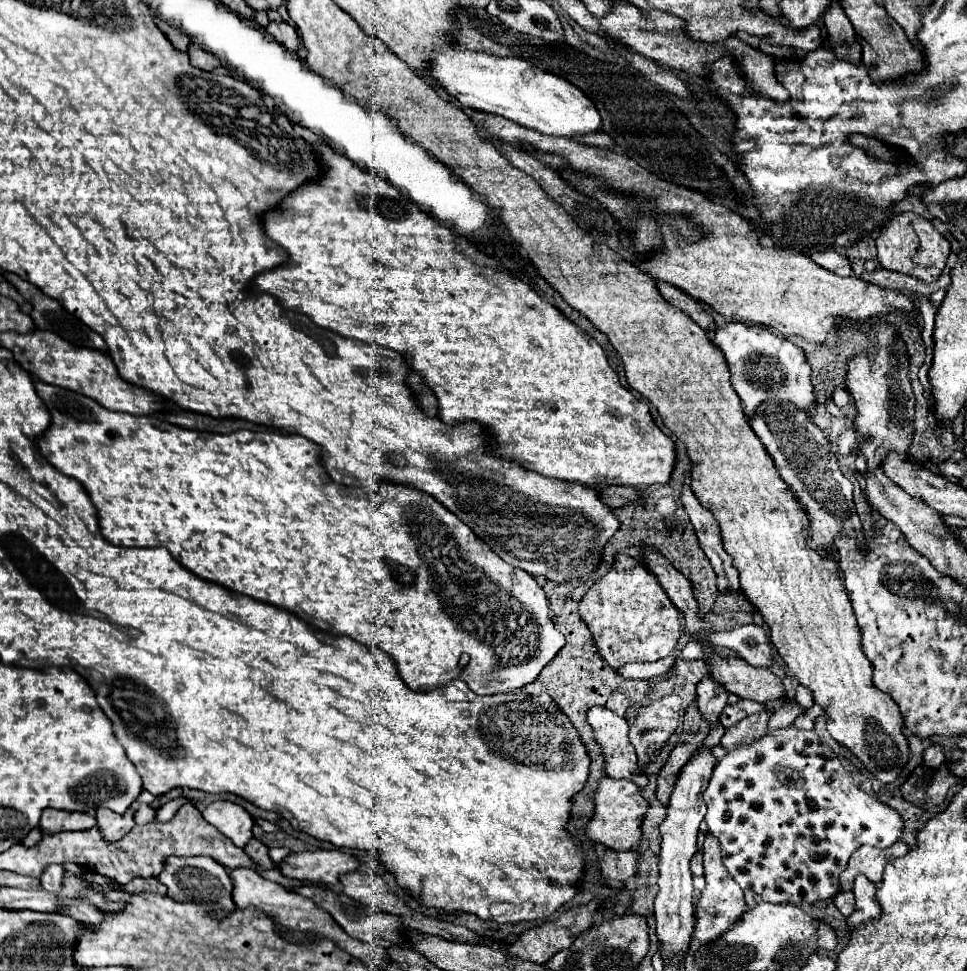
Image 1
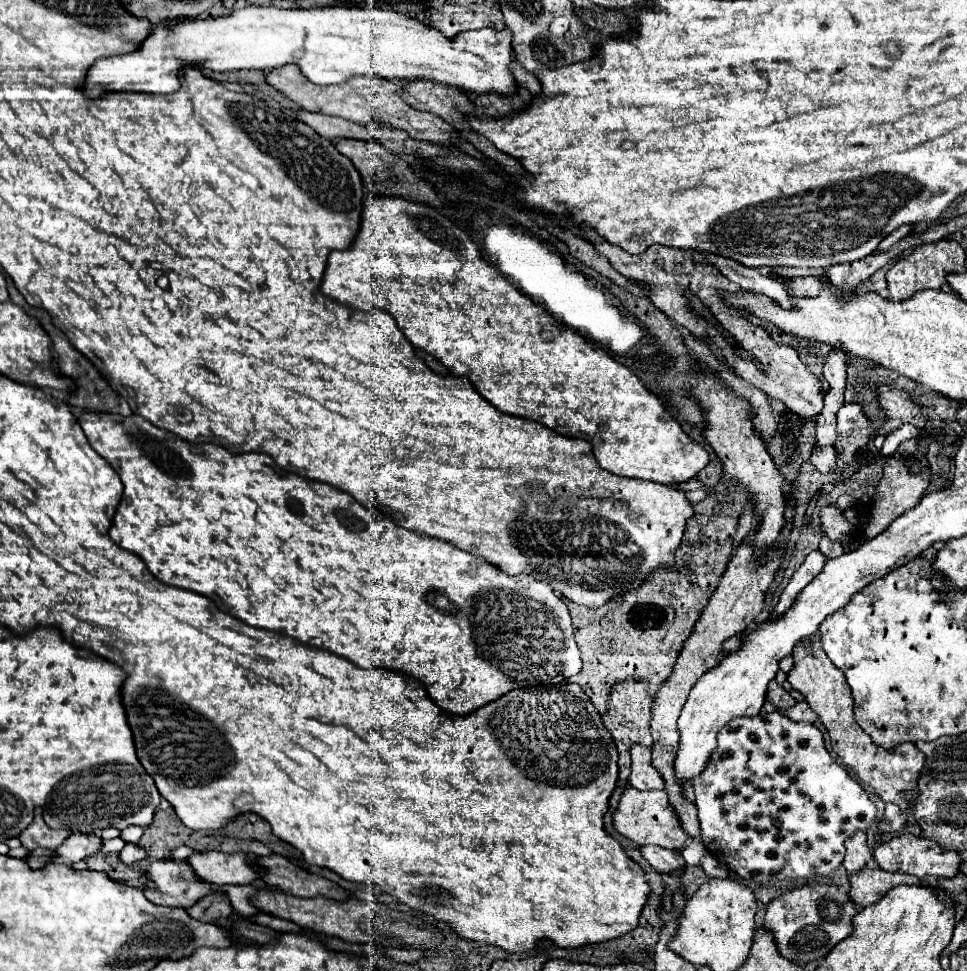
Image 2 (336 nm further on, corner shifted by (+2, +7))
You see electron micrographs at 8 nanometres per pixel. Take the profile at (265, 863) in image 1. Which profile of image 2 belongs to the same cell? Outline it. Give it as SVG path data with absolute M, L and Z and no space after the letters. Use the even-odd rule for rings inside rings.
M210 892L202 900L198 900L188 910L188 914L200 922L220 922L220 920L228 920L234 914L234 910L232 906L228 906L228 898L224 894Z

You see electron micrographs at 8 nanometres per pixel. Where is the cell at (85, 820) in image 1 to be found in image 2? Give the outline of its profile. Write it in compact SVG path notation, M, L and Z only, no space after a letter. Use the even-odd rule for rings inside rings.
M40 812L36 814L36 820L24 832L20 832L20 836L18 836L22 846L28 848L28 850L34 850L38 846L46 848L46 850L56 850L66 838L68 838L68 832L48 828L44 824L44 820L40 820Z

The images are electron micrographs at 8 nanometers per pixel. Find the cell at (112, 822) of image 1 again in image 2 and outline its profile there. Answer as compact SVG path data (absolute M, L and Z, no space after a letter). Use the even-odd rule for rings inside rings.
M72 834L64 840L64 844L60 844L54 852L52 852L52 862L56 864L76 864L82 858L86 858L88 854L94 854L100 850L102 838L90 840L84 834Z

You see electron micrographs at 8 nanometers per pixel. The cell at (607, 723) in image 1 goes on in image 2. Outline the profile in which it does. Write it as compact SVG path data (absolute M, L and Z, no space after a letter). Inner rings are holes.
M634 746L632 750L632 772L630 772L630 784L636 790L662 790L664 780L662 774L650 764L650 748Z

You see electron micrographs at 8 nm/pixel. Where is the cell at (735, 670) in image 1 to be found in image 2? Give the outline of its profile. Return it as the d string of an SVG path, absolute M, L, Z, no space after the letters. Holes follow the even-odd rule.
M772 680L772 682L768 684L766 700L772 702L776 708L782 708L782 710L788 710L788 708L792 708L792 706L796 704L796 700L794 700L782 686L776 684L776 680Z

